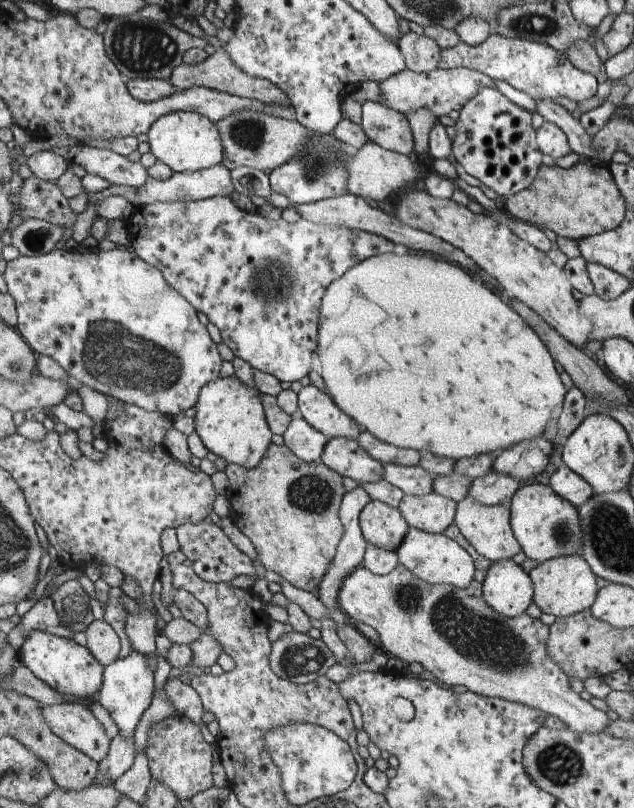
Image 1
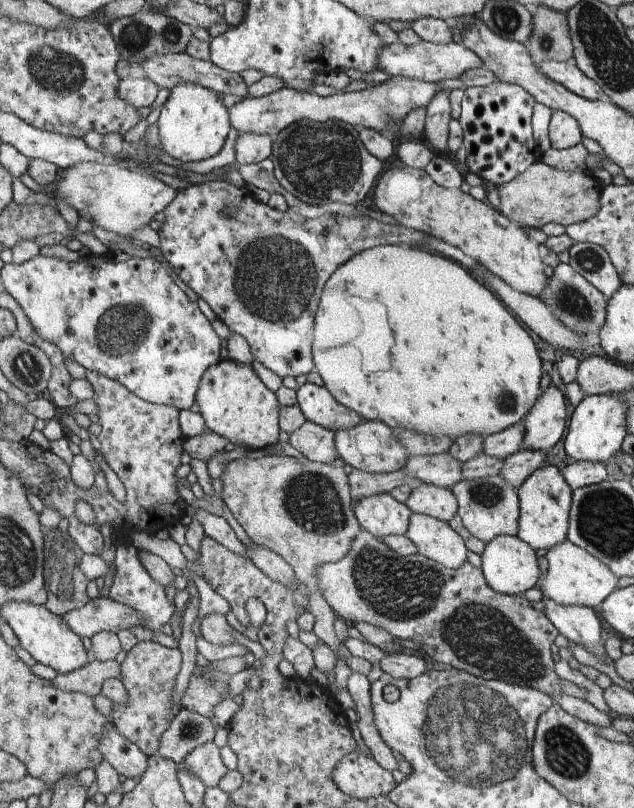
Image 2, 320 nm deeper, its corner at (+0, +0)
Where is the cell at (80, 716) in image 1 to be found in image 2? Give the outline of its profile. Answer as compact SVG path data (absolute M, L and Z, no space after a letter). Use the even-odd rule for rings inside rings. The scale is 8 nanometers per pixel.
M117 730L108 731L101 737L99 749L104 761L108 761L120 774L133 778L136 782L149 768L149 757L145 752Z

